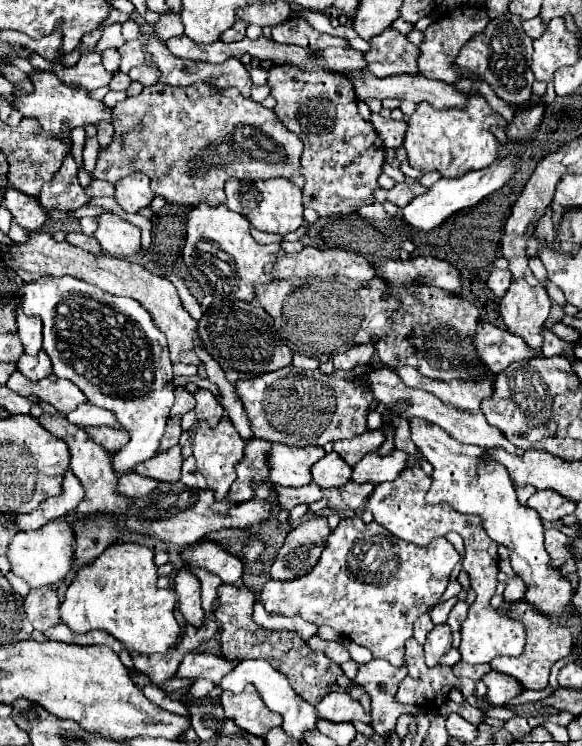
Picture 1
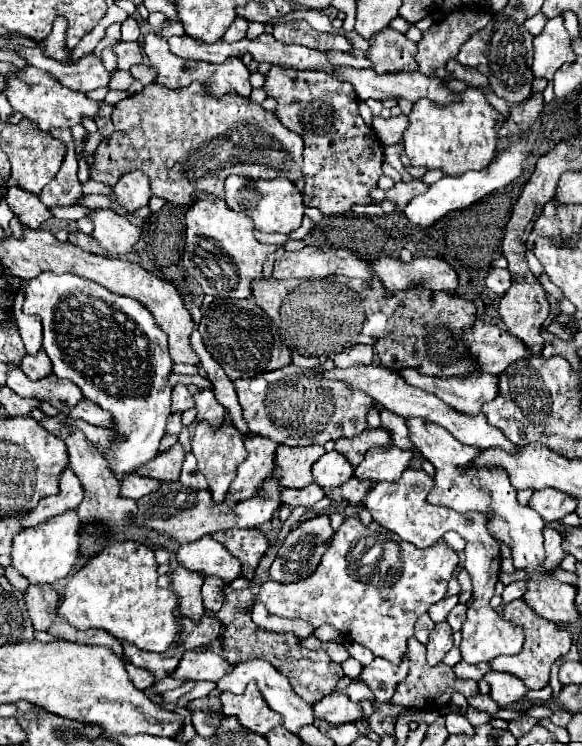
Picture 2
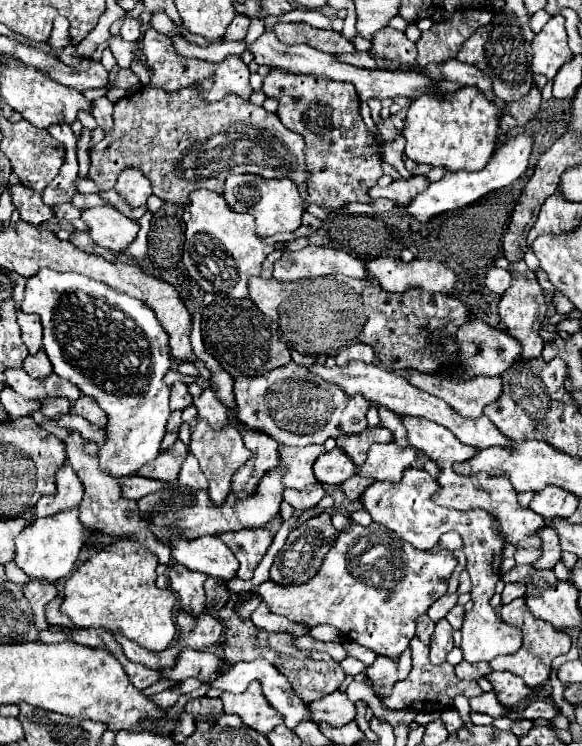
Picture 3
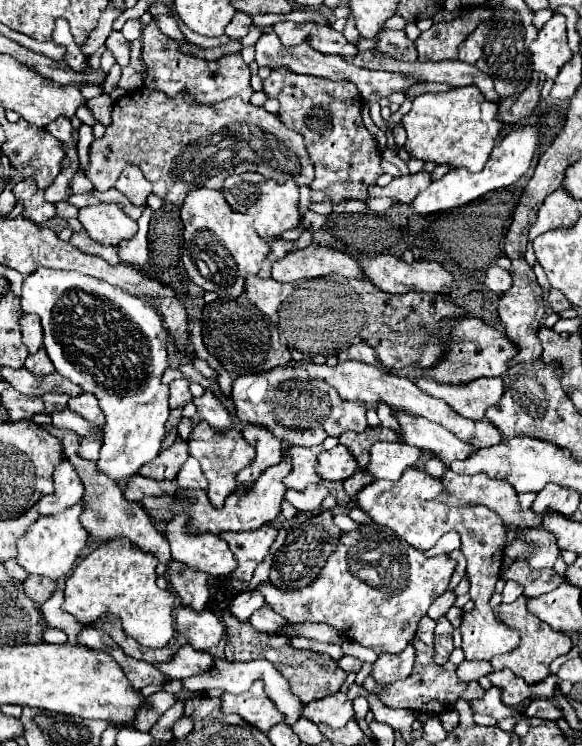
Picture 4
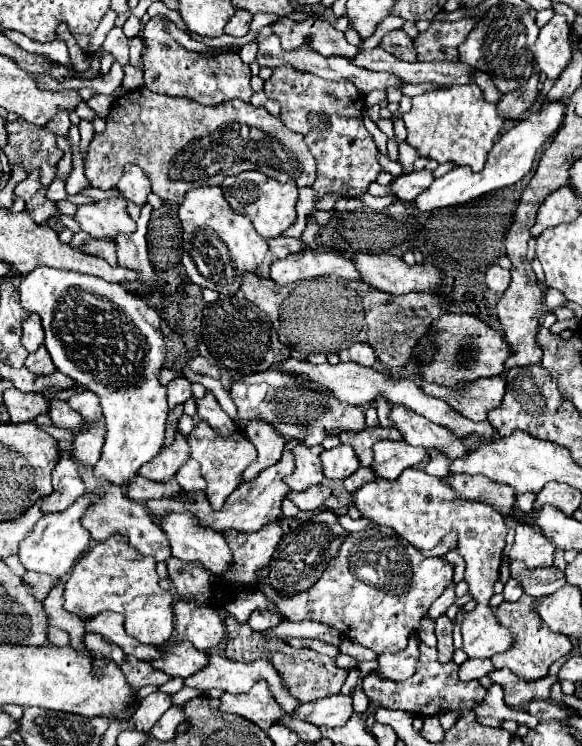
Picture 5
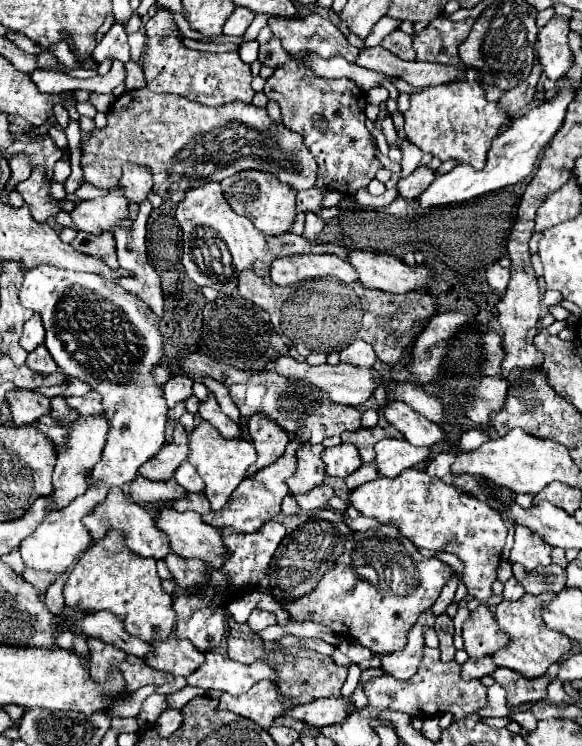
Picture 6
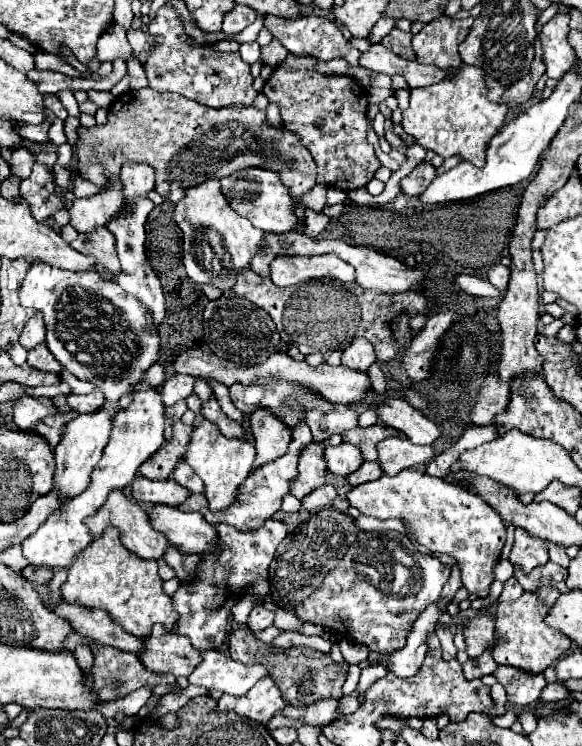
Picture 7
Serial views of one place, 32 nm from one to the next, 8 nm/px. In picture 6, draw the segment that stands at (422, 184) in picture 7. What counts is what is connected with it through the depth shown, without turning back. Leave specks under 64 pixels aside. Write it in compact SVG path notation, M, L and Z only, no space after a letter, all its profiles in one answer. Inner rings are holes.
M418 166L410 176L402 178L402 180L398 182L398 192L400 192L400 196L404 196L404 198L418 198L418 196L428 188L428 184L430 184L434 178L436 178L436 174L434 174L432 168L428 168L428 166Z

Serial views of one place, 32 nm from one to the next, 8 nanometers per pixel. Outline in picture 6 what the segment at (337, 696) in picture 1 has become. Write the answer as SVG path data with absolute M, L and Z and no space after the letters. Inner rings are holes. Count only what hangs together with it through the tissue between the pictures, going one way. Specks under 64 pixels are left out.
M322 698L322 700L314 700L310 704L304 706L292 706L284 710L286 716L292 716L296 720L302 720L304 724L322 728L328 724L336 724L342 722L348 716L348 698L344 700L340 698Z

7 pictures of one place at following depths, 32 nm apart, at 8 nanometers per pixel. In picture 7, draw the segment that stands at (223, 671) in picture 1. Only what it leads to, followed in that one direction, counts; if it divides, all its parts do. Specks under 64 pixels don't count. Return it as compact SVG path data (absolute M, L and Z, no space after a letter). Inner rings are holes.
M161 624L152 627L150 636L146 636L142 644L144 650L138 654L140 662L156 674L172 674L176 678L190 676L202 660L186 636L167 631Z

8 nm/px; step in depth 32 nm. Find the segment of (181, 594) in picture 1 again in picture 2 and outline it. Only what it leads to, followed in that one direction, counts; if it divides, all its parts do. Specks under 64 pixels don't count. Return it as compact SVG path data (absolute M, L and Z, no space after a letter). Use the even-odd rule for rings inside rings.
M176 566L168 576L172 580L172 590L178 596L180 612L192 620L200 620L200 616L204 614L204 606L202 606L204 576L184 566Z

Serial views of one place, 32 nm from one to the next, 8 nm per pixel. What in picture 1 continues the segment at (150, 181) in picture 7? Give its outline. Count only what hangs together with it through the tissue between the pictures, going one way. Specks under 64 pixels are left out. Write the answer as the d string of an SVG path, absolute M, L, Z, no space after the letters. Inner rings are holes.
M134 172L134 174L128 174L126 178L118 180L114 198L126 212L138 212L144 206L150 206L154 192L150 190L148 176Z

